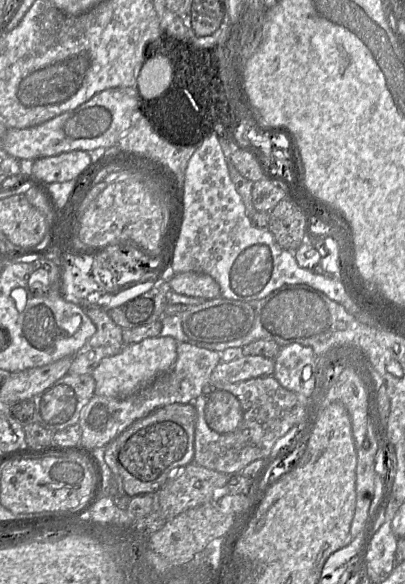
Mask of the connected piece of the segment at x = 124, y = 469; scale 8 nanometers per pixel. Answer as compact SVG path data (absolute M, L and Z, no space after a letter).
M174 403L135 421L105 446L104 461L114 474L118 494L134 497L158 492L171 476L194 459L197 411L192 403Z

